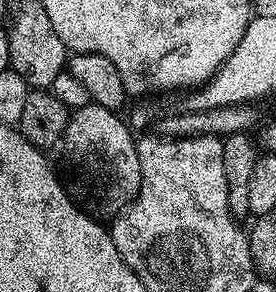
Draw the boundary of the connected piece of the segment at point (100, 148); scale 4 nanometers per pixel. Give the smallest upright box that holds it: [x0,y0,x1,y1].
[62,101,142,217]

